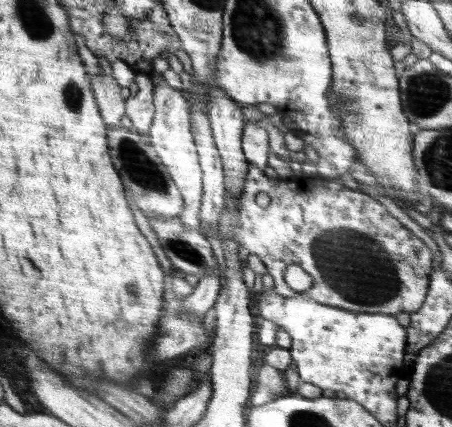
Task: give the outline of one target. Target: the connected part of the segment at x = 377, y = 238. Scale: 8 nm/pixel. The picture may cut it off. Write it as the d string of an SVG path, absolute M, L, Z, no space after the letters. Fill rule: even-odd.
M254 164L250 166L250 169L251 170L248 170L247 182L244 183L243 194L238 195L236 205L234 205L232 211L230 211L230 207L228 207L228 197L224 197L225 207L220 211L222 215L220 215L220 219L218 219L218 236L220 239L226 238L226 236L228 236L228 238L234 238L234 240L242 244L248 252L256 254L256 256L262 260L264 266L266 266L268 274L272 276L274 280L273 290L274 292L278 292L280 294L279 296L294 297L295 294L297 294L284 280L286 267L296 264L300 265L304 271L308 272L308 274L314 278L314 284L312 284L308 290L299 292L299 296L310 297L311 300L316 300L319 304L334 304L336 308L348 309L358 313L382 313L394 316L400 313L408 313L410 315L423 307L429 291L428 276L430 276L430 272L432 272L432 252L430 252L428 246L424 246L425 242L422 242L421 239L418 240L418 238L416 238L410 230L406 230L394 216L390 216L390 214L384 210L382 204L378 204L376 200L372 200L368 194L362 191L349 189L340 182L334 184L334 180L327 180L320 176L317 176L316 179L312 181L312 184L316 183L316 186L308 186L308 196L306 196L306 190L302 190L302 186L300 186L298 182L282 182L282 178L280 178L280 186L278 186L278 178L271 178L270 176L266 178L264 171L259 170ZM258 192L266 192L266 194L270 196L271 200L266 208L260 208L260 206L254 202L254 198L256 198Z

